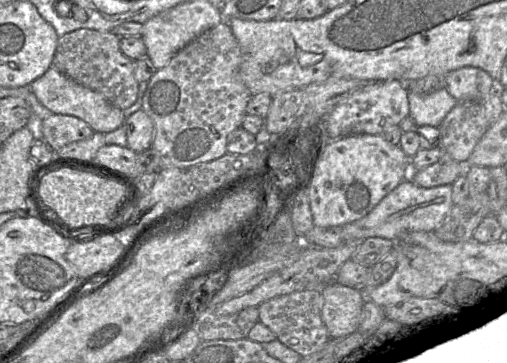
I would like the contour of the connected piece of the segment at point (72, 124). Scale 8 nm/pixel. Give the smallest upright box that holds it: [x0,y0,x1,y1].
[42,114,94,151]

